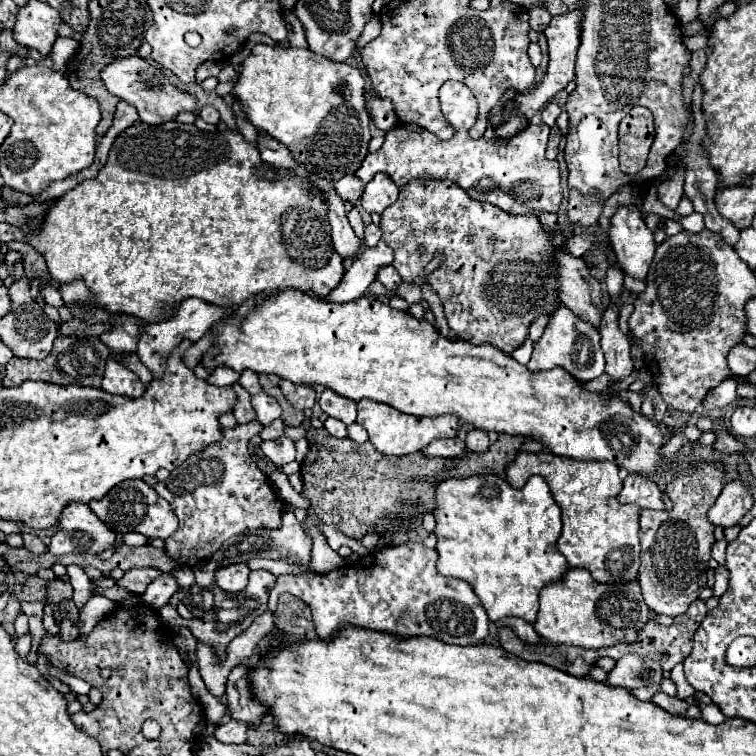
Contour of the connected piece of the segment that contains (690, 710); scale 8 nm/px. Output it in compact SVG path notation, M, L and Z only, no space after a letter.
M658 692L652 696L652 702L658 704L660 708L668 710L670 714L676 716L688 716L688 718L702 718L702 710L696 704L688 704L686 700L678 700L676 696L668 696L664 692Z

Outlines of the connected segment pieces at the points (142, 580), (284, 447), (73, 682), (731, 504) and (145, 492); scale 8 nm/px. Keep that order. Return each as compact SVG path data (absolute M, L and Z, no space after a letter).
M132 568L128 570L120 580L118 580L118 586L124 586L128 588L130 592L136 592L136 594L142 594L146 590L146 586L156 580L158 576L162 576L164 572L158 570L158 568Z
M282 436L280 440L272 440L272 442L262 442L260 444L264 456L274 462L276 466L284 466L288 462L292 462L296 458L296 446L294 440Z
M50 666L50 675L70 686L71 690L78 695L88 695L91 689L91 686L82 679L62 674L58 669L52 666Z
M740 480L728 482L722 488L716 504L710 508L708 520L714 526L722 526L722 528L736 526L742 520L742 516L752 508L752 504L754 504L754 498L748 484Z
M126 480L122 484L116 484L102 500L92 500L90 510L118 536L126 532L140 532L146 538L168 538L178 528L178 518L174 516L174 510L166 500L162 500L152 486L148 486L144 480Z

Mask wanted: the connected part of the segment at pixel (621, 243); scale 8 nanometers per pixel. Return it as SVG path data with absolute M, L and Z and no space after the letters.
M620 206L612 216L610 242L622 270L636 280L646 280L656 242L636 206Z

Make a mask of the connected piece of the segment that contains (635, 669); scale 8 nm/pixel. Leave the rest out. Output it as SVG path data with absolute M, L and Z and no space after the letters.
M628 654L622 656L616 666L608 672L608 684L634 690L640 686L658 684L662 680L662 672L664 670L656 660L650 660L648 656Z

